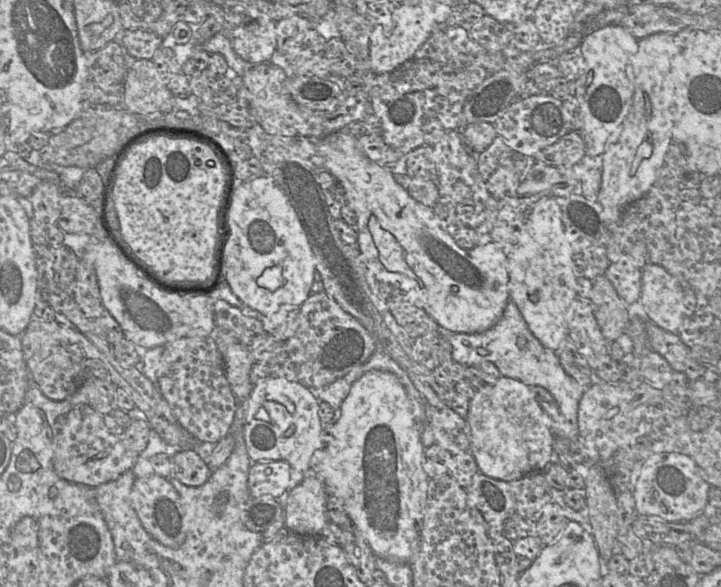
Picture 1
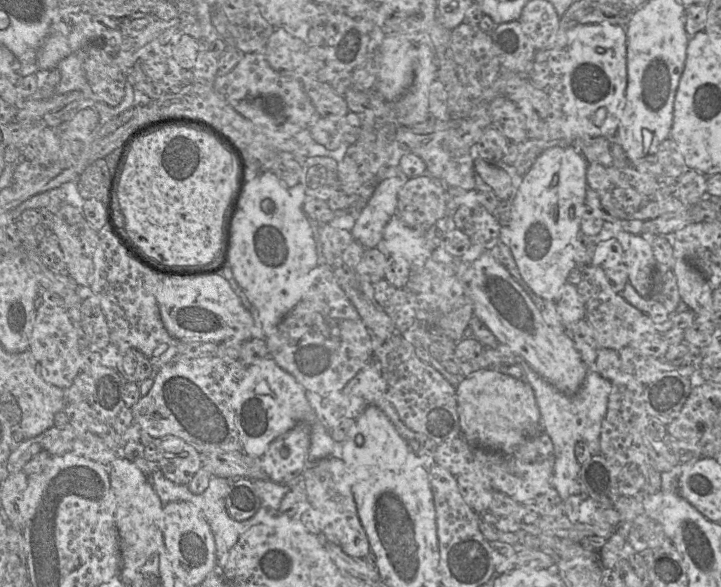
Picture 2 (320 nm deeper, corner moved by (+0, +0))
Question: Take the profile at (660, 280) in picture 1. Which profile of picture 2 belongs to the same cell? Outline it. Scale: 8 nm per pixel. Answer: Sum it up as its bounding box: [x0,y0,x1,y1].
[612,231,655,297]

